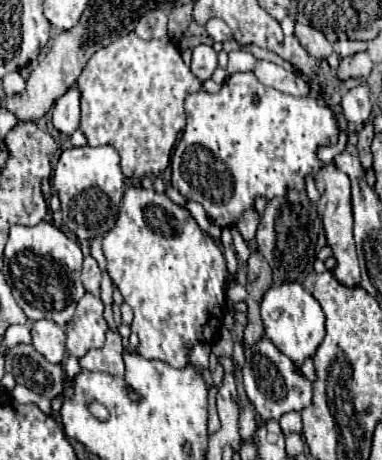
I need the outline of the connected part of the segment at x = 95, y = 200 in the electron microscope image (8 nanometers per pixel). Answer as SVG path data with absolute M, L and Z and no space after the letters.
M82 146L64 150L54 166L52 184L62 202L64 224L80 240L104 236L114 226L124 194L124 174L120 172L120 156L112 150L112 146Z

